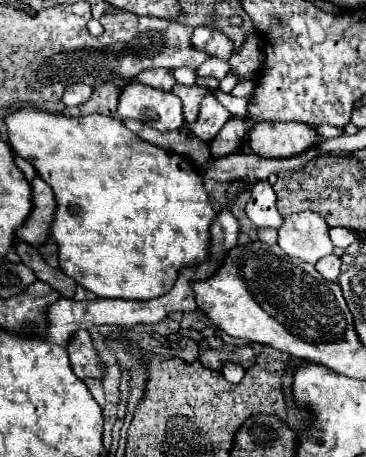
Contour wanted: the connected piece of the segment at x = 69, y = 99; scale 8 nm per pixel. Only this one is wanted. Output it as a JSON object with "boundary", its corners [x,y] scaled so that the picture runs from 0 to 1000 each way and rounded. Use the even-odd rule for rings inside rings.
{"boundary":[[[199,182],[199,186],[189,186],[189,190],[178,195],[167,221],[172,221],[183,234],[194,234],[194,230],[221,230],[227,221],[238,221],[238,217],[249,212],[249,204],[254,204],[254,190],[227,186],[227,182]]]}

